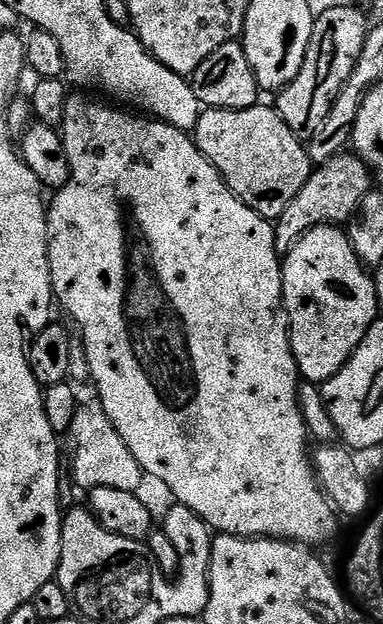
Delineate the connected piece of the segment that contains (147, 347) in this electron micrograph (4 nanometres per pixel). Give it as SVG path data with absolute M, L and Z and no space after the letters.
M72 95L72 96L69 96L69 99L68 99L68 102L67 102L67 103L66 103L66 115L65 115L65 116L64 116L64 123L63 123L63 126L62 126L62 136L63 136L63 138L64 138L64 146L65 146L65 147L66 147L66 159L70 159L70 173L69 173L69 175L68 175L68 182L67 182L67 183L66 183L66 184L64 184L64 186L62 186L62 187L61 187L61 188L60 188L60 189L58 189L58 190L55 190L55 193L54 193L54 196L53 196L53 197L56 197L56 198L54 198L54 199L53 199L53 201L50 201L50 204L49 204L49 205L48 205L48 206L47 206L47 211L48 211L48 258L49 258L49 259L50 259L50 275L51 275L51 276L52 276L52 291L53 291L53 294L54 294L54 297L55 297L55 300L56 300L56 301L57 301L57 302L58 302L58 305L59 305L59 308L60 308L60 305L61 305L61 307L62 307L62 308L64 308L64 309L65 309L65 311L66 311L66 312L68 312L68 313L69 313L69 315L70 315L70 316L72 316L72 317L73 317L73 319L74 319L74 320L76 320L76 323L74 323L74 325L75 325L75 328L76 328L76 329L77 329L77 330L79 330L79 332L80 332L80 336L81 336L81 337L82 337L82 339L83 339L83 340L84 340L84 341L85 341L85 353L86 353L86 359L88 359L88 360L89 360L89 365L90 365L90 371L91 371L91 372L92 372L92 375L91 375L91 380L90 380L90 381L91 381L91 384L92 384L92 385L94 385L94 384L96 384L96 389L97 389L97 391L98 391L98 392L96 392L96 393L97 393L97 394L98 394L98 398L99 398L99 400L100 400L100 402L101 402L101 403L102 403L102 407L104 407L104 408L105 408L105 409L106 409L106 413L107 413L107 414L108 414L108 416L109 416L109 417L110 417L110 422L111 422L111 423L113 423L113 425L114 425L114 430L116 430L116 431L118 431L118 435L120 435L120 436L121 436L121 437L122 437L122 443L126 443L126 447L128 447L128 448L129 448L129 449L130 449L130 452L131 452L131 454L132 454L132 455L134 455L134 457L135 457L135 459L137 459L137 461L138 461L138 463L139 463L139 464L140 464L140 465L141 465L141 467L142 467L142 469L143 469L143 471L144 471L144 473L149 473L149 474L150 474L150 475L154 475L154 476L155 476L155 478L159 478L159 479L162 479L162 483L166 483L166 484L167 484L167 486L169 486L169 487L170 487L170 491L172 491L172 492L173 492L173 493L174 493L174 495L175 495L175 496L176 496L176 499L177 499L177 502L179 502L179 504L182 504L182 505L185 505L185 506L186 506L186 507L190 507L190 511L194 511L194 512L195 512L195 513L196 513L196 514L197 514L197 515L198 515L198 516L200 516L200 517L201 517L201 519L203 519L203 521L204 521L204 522L205 522L205 523L206 523L206 524L207 524L207 525L208 525L208 527L209 527L209 529L211 529L211 530L213 530L213 531L215 531L215 532L216 532L216 533L217 533L217 534L220 534L220 535L227 535L227 536L230 536L230 537L251 537L251 538L253 538L253 539L255 539L255 538L258 538L258 537L271 537L271 538L273 538L273 539L279 539L279 540L281 540L281 541L294 541L294 542L296 542L296 544L298 544L298 545L303 545L303 546L305 546L305 547L317 547L317 546L316 546L316 545L324 545L324 544L326 544L326 543L327 543L327 541L328 541L328 540L330 540L330 539L331 539L331 537L332 537L332 536L334 536L334 535L335 535L335 533L336 533L336 520L338 520L338 514L337 514L337 512L336 512L336 510L335 510L335 508L334 508L334 506L333 506L333 504L332 504L332 502L331 502L331 501L329 501L329 500L328 500L328 498L327 498L327 497L325 497L325 496L324 496L324 491L323 491L323 489L321 489L321 487L320 487L320 480L319 480L319 479L317 479L317 478L316 478L316 471L315 471L315 468L314 468L314 461L313 461L313 458L312 458L312 457L311 457L311 456L310 456L310 449L309 449L309 453L308 453L308 445L309 445L309 446L310 446L310 438L309 438L309 435L308 435L308 429L307 429L307 428L306 428L306 426L304 426L304 420L303 420L303 419L302 419L302 411L301 411L301 410L300 410L300 386L301 386L301 384L302 384L302 378L301 378L301 375L300 375L300 369L299 369L299 368L298 368L298 366L296 366L296 356L295 356L295 355L294 355L294 351L293 351L293 350L292 350L292 338L291 338L291 336L290 336L290 330L289 330L289 327L288 327L288 310L287 310L287 309L285 309L285 307L284 307L284 275L283 275L283 272L282 272L282 257L281 257L281 254L278 254L278 253L276 253L276 251L275 251L275 231L274 231L274 229L273 229L273 226L274 226L274 225L273 225L273 222L272 222L272 221L271 221L271 220L269 220L269 218L267 218L267 217L263 217L263 216L262 216L262 215L258 215L258 214L257 214L257 213L255 213L255 212L254 212L254 211L253 211L253 210L252 210L252 209L251 209L251 208L250 208L250 206L249 206L249 205L247 205L247 204L246 204L246 203L242 203L242 202L241 202L241 201L239 201L239 199L238 199L238 198L236 198L236 197L235 197L235 195L234 195L234 194L232 194L232 193L231 193L231 192L230 192L230 191L229 191L229 189L228 189L228 186L227 186L227 185L225 185L225 184L224 184L224 180L223 180L223 179L221 179L221 177L220 177L220 173L219 173L219 172L218 172L218 170L216 170L216 168L215 168L215 167L214 167L214 166L213 166L213 165L211 165L211 163L209 163L209 161L207 161L207 160L206 160L206 159L205 159L205 157L204 157L204 155L203 155L203 153L201 153L201 151L200 151L200 149L199 149L199 147L197 147L197 145L196 145L196 142L195 142L195 140L193 140L193 138L192 138L192 137L191 137L191 136L189 136L189 134L188 134L188 133L187 133L187 132L185 132L185 130L182 130L182 129L176 129L176 128L174 128L174 126L173 126L173 125L168 125L168 124L166 124L166 122L165 122L165 121L158 121L158 120L155 120L155 119L149 119L149 118L148 118L148 117L147 117L147 116L144 116L144 115L133 115L133 114L132 114L132 113L131 113L131 112L128 112L128 111L125 111L125 110L124 110L124 109L123 109L123 108L120 108L120 109L121 109L121 110L120 110L120 109L111 109L111 107L110 107L110 106L108 106L108 105L99 105L99 103L98 103L98 102L96 102L96 101L91 101L91 99L90 99L90 98L88 98L88 97L91 97L91 96L88 96L88 95L80 95L80 96L84 96L84 97L76 97L76 95Z

